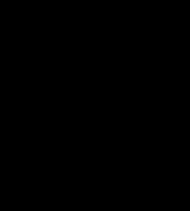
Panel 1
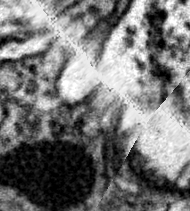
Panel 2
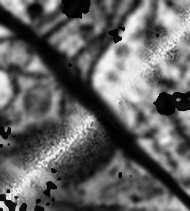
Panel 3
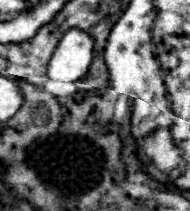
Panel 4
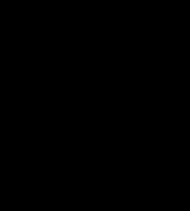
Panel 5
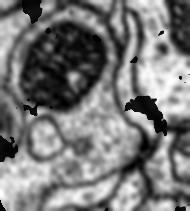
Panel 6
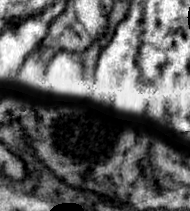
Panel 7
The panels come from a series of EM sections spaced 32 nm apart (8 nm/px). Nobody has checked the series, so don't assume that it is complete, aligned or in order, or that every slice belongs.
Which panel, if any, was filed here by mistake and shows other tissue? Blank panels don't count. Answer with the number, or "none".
6

